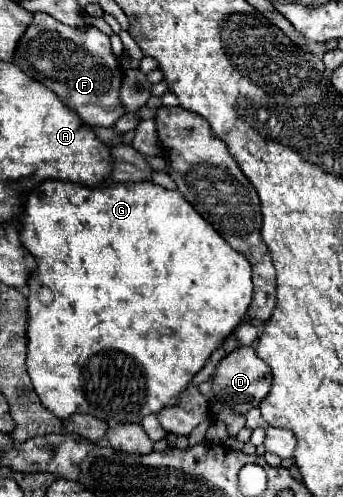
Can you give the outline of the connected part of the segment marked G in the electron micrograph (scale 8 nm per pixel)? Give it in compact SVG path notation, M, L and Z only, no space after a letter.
M46 180L46 194L34 189L26 198L20 238L26 250L38 262L36 270L28 276L28 374L40 402L58 418L68 418L74 412L92 414L104 422L140 422L146 414L156 414L164 406L170 406L174 398L188 386L192 376L204 366L216 346L246 318L246 310L252 302L252 276L250 262L242 258L220 234L182 198L178 190L166 190L148 180L144 182L104 182L98 186Z

